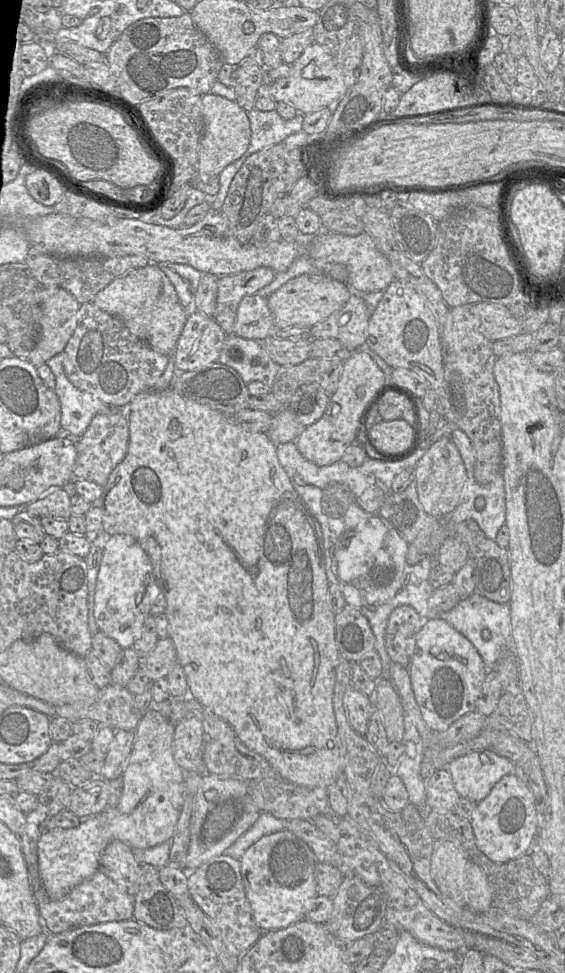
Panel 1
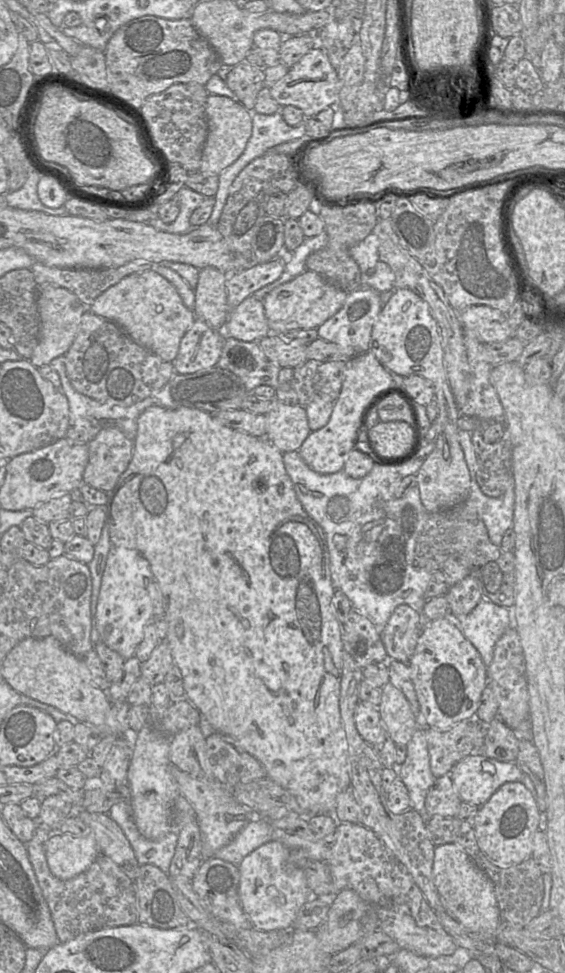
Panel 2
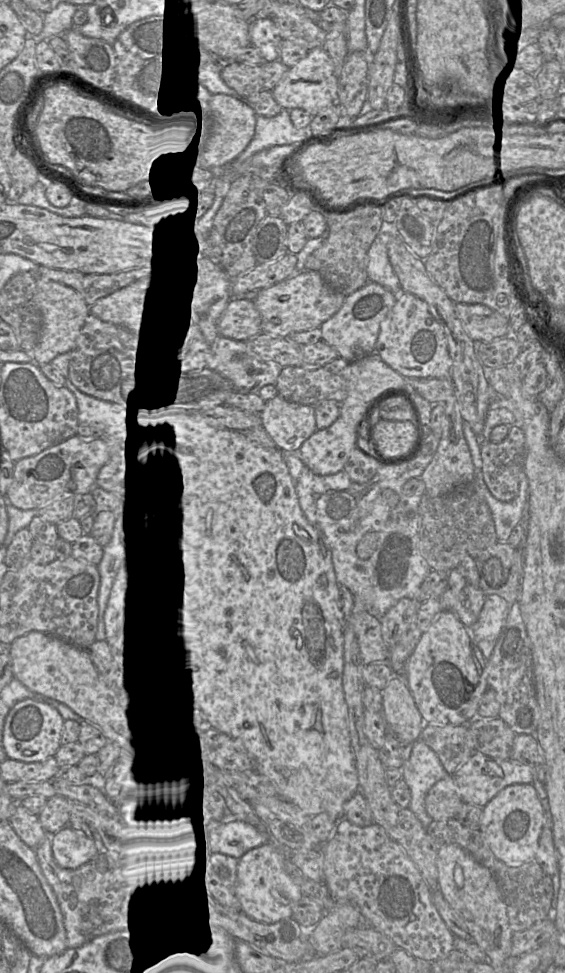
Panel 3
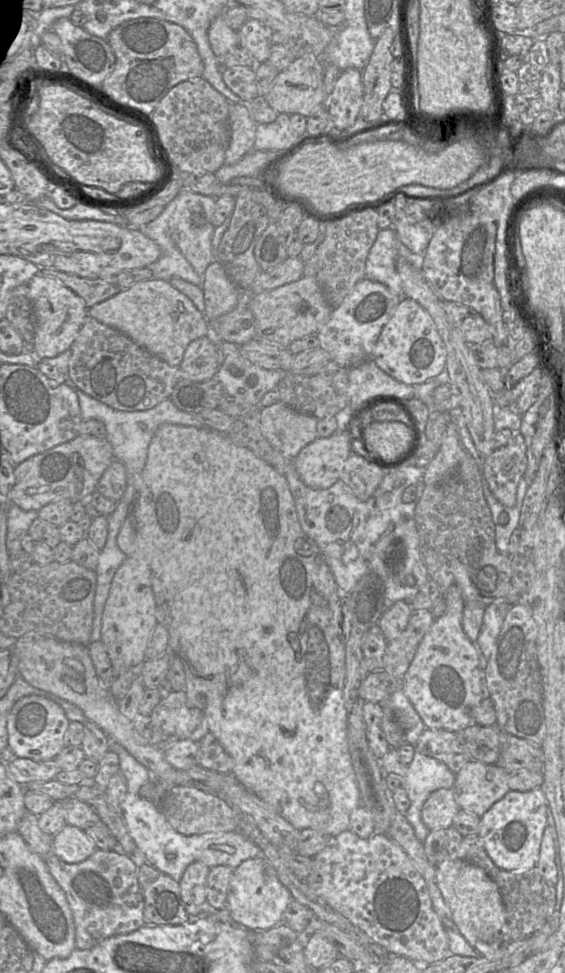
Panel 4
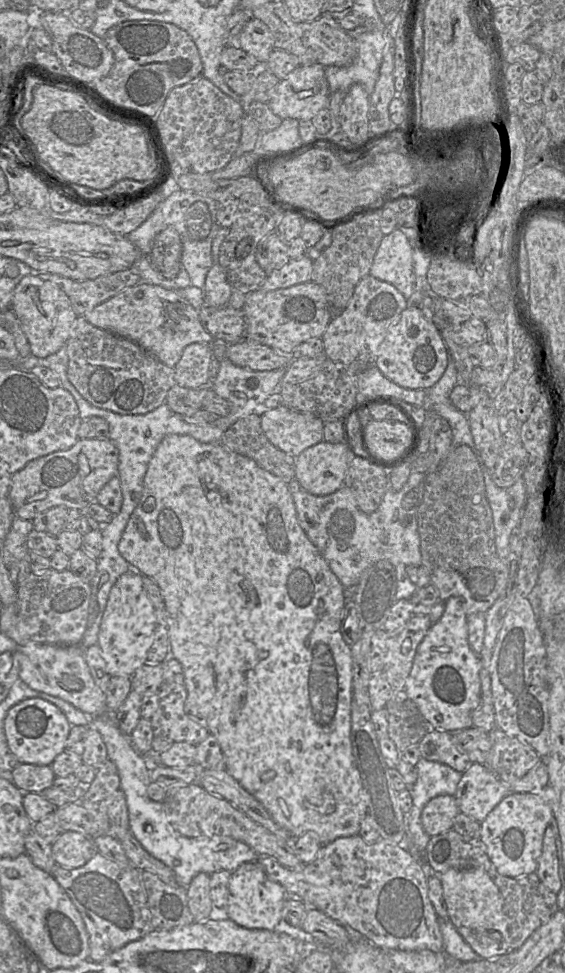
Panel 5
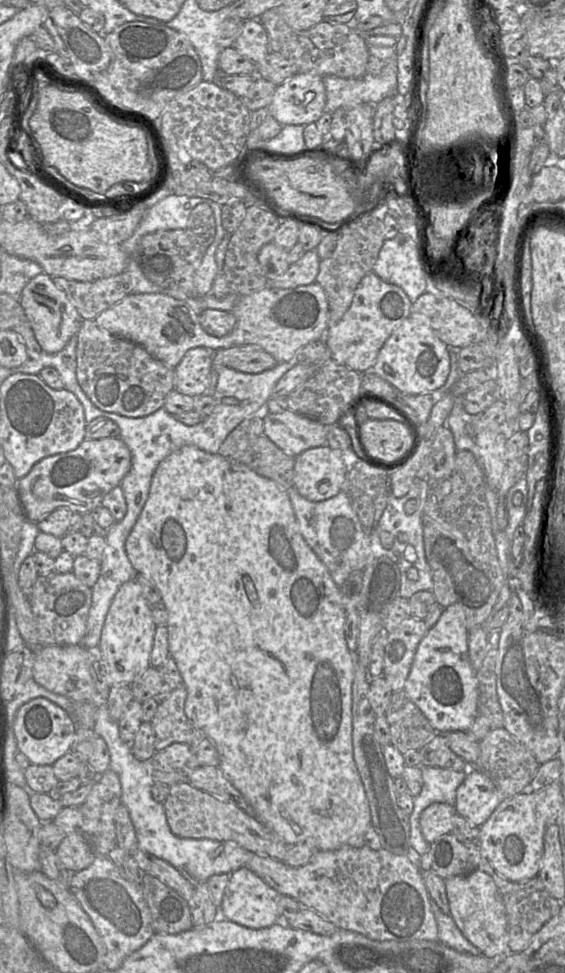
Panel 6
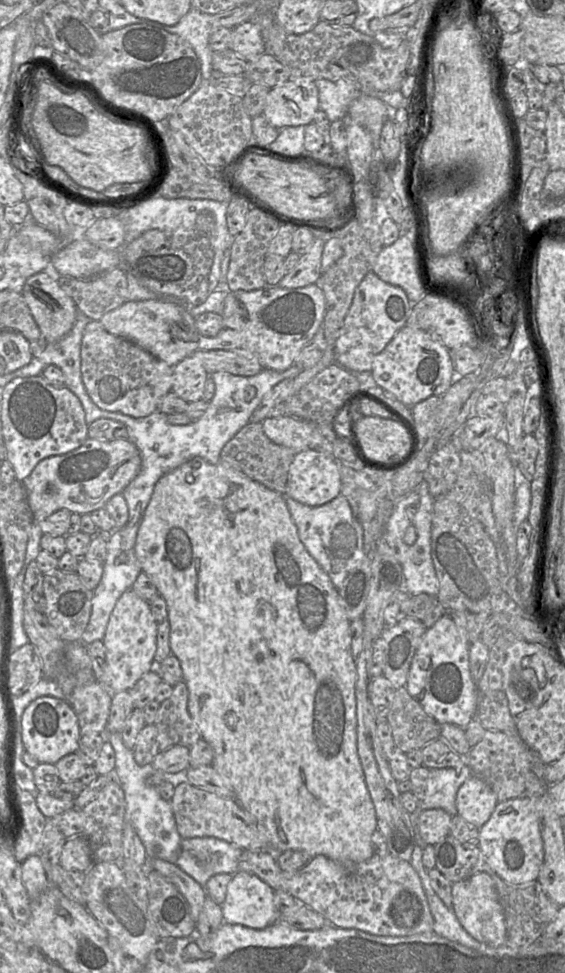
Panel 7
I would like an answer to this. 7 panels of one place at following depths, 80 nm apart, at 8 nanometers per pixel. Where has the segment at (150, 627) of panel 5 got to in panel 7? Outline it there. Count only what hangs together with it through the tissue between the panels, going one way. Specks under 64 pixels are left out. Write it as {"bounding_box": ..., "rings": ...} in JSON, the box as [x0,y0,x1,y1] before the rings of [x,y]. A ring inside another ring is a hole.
{"bounding_box":[102,589,158,693],"rings":[[[132,589],[118,599],[102,639],[105,647],[105,670],[102,685],[111,693],[130,690],[148,671],[155,669],[154,656],[157,643],[158,624],[148,603]]]}

